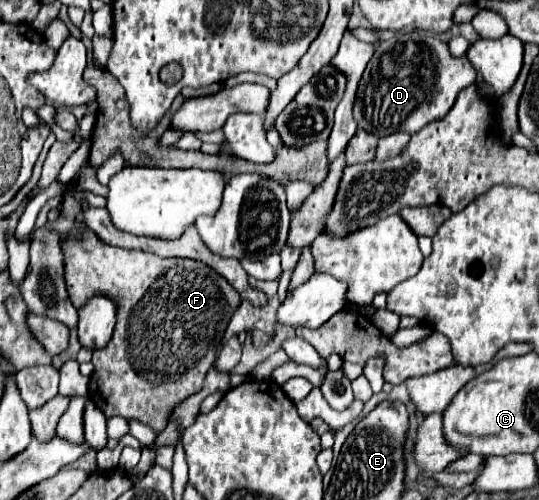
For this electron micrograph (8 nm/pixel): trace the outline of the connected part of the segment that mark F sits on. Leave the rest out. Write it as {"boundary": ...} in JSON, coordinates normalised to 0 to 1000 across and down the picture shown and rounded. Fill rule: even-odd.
{"boundary":[[[165,460],[147,480],[128,472],[117,496],[124,584],[139,616],[150,616],[180,588],[210,596],[217,608],[217,648],[206,684],[187,700],[173,700],[176,740],[165,756],[165,796],[191,816],[195,832],[217,828],[228,836],[250,836],[262,848],[280,852],[288,864],[299,864],[310,852],[321,812],[377,776],[380,748],[399,724],[421,648],[447,608],[443,588],[414,552],[377,524],[347,516],[291,516],[265,500],[202,492],[187,484],[180,468],[165,468]]]}

